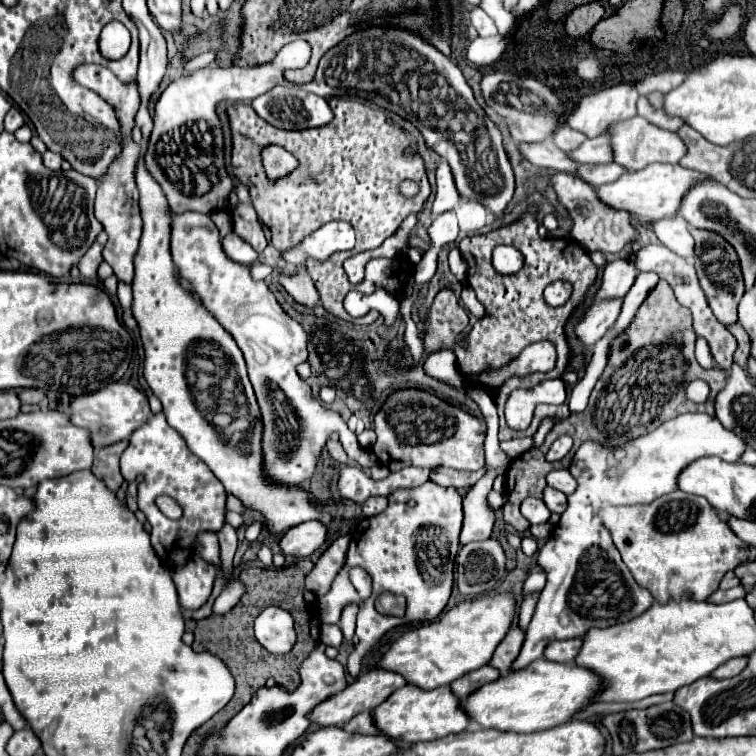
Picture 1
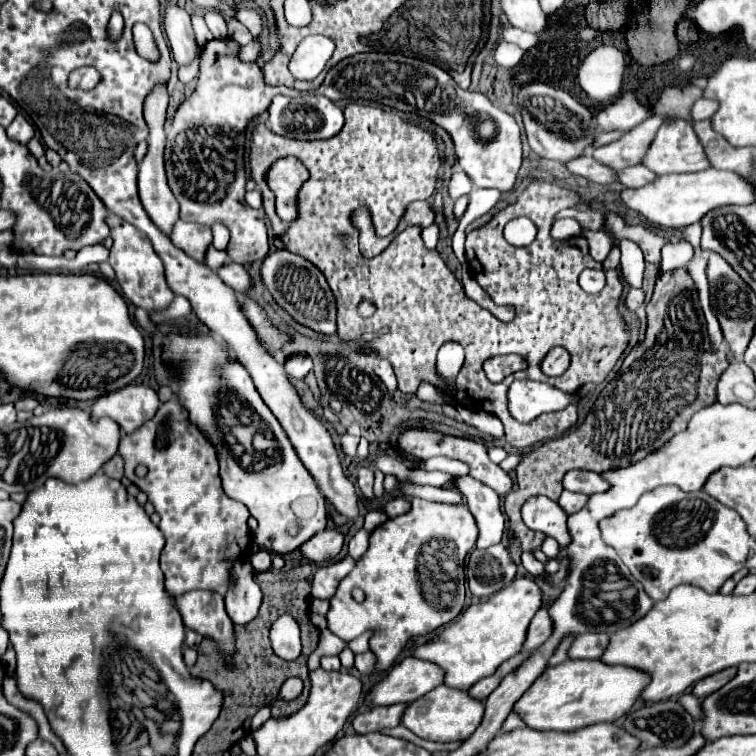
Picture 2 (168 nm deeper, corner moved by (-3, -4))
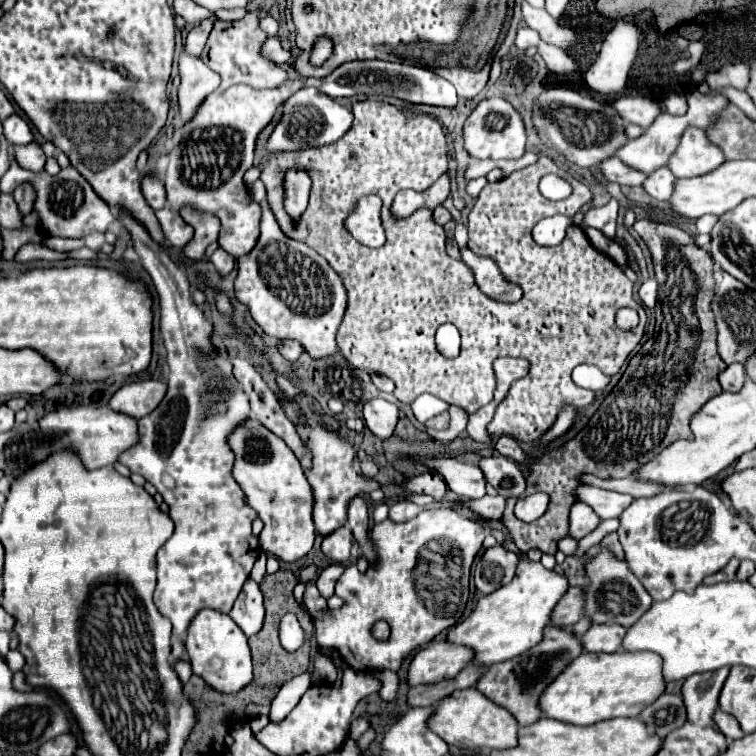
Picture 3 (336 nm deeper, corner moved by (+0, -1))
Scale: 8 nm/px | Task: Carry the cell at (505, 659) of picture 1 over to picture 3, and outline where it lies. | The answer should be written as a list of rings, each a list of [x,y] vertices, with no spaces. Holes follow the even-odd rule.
[[[574,586],[568,588],[566,596],[560,598],[560,604],[556,604],[556,608],[552,610],[552,626],[558,628],[572,628],[572,624],[576,624],[582,618],[582,588]]]

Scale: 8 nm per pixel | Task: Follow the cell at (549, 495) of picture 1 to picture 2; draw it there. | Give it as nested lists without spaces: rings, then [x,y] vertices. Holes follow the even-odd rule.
[[[563,491],[559,497],[559,505],[567,511],[567,513],[577,513],[581,507],[585,507],[587,503],[587,495],[583,493],[573,493],[573,491]]]

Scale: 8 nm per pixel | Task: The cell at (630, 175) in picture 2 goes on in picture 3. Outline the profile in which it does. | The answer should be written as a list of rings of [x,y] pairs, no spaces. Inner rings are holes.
[[[658,168],[646,176],[642,186],[656,200],[668,200],[668,196],[672,194],[672,184],[674,184],[672,172],[668,168]]]

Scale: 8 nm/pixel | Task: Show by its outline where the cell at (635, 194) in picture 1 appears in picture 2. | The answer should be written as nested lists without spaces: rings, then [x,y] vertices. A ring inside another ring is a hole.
[[[707,169],[699,173],[687,173],[687,175],[659,175],[655,183],[649,183],[649,187],[625,189],[621,193],[621,201],[629,209],[645,215],[651,223],[657,223],[661,227],[681,229],[701,221],[703,215],[713,209],[727,207],[727,205],[755,203],[755,185],[733,171]]]

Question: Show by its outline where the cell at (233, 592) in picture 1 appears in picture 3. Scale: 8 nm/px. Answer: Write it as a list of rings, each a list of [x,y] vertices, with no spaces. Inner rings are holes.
[[[252,578],[244,582],[244,588],[240,590],[240,596],[236,598],[230,610],[230,618],[242,628],[246,636],[252,636],[262,628],[262,620],[264,620],[262,592]]]

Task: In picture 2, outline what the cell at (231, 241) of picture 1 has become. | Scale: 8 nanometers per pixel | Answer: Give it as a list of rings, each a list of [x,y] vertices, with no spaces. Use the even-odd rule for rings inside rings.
[[[213,245],[207,247],[207,253],[205,253],[205,257],[203,257],[203,263],[205,263],[207,267],[211,267],[213,271],[217,271],[225,261],[227,261],[227,253],[225,253],[225,251],[217,251]]]

